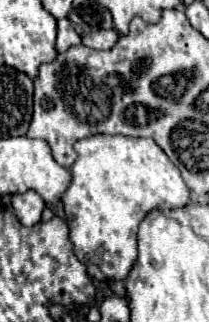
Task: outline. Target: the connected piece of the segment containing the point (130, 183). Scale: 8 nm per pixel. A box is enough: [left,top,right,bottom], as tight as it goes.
[62,135,190,279]

